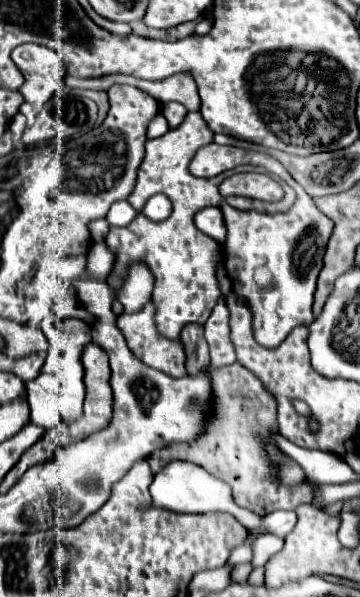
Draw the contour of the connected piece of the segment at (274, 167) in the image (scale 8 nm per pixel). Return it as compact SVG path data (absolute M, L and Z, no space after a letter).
M205 146L197 152L195 160L203 160L203 156L227 156L229 160L253 160L255 166L267 168L271 174L279 174L287 184L297 192L297 200L285 214L261 214L255 210L243 212L229 204L221 204L227 240L223 244L225 268L227 276L233 284L233 292L245 300L253 314L253 336L265 348L277 348L287 334L301 324L309 324L313 320L311 304L315 292L315 280L323 264L325 244L331 236L333 222L313 204L307 192L293 182L287 170L271 156L225 148L225 146Z

